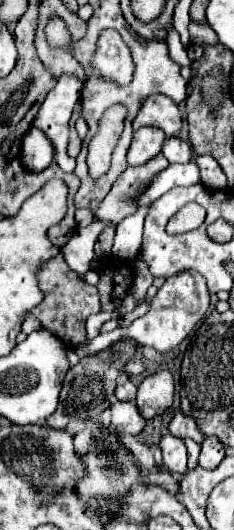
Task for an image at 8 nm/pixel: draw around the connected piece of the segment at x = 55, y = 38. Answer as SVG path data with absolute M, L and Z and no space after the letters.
M52 19L48 25L46 25L46 35L48 35L48 41L52 45L66 45L70 41L70 35L68 35L68 29L64 25L62 19Z

